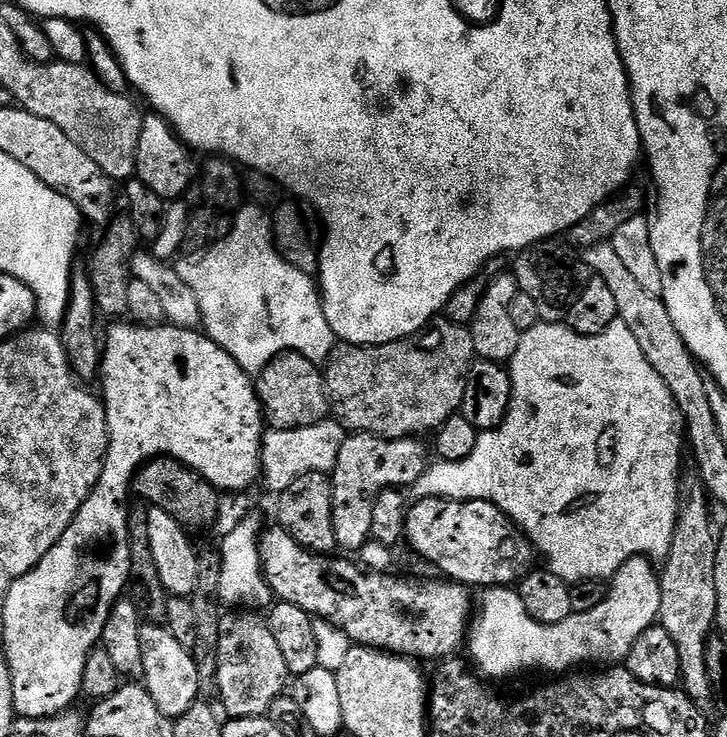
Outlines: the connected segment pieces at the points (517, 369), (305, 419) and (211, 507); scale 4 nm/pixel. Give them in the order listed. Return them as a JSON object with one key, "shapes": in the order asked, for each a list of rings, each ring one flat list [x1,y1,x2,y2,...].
{"shapes":[[[618,318,609,328,602,330,602,334,583,336,564,322,559,324,538,322,521,335,518,350,510,361,510,375,512,397,508,412,504,415,499,428,493,428,491,432,480,432,475,437,476,445,470,453,470,458,461,460,449,458,441,464,429,463,422,478,418,478,418,482,410,486,411,499,417,501,424,500,427,496,445,496,447,500,485,500,498,506,498,510,505,512,528,535,528,540,536,547,548,571,558,574,558,578,562,578,570,585,581,584,584,580,607,581,615,576,616,571,627,560,635,556,646,556,653,562,665,561,679,516,682,483,680,467,684,464,684,456,686,460,686,429,684,416,678,410,666,382,662,382,654,366,646,362,646,354,642,354,638,338,630,334,630,326,626,326,626,322]],[[297,352,275,356,255,377,256,396,264,411,267,427,272,430,309,428,329,419,328,387,321,365,310,362]],[[158,456,145,462,132,479,132,492,149,500,147,503,151,507,166,510,166,514,170,514,170,518,174,518,186,530,208,528,220,516,222,496,218,489,206,482,206,478,169,456]]]}

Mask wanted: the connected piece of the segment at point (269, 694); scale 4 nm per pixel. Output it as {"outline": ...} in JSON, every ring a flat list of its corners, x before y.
{"outline":[[228,610,221,618,218,633,216,679,214,691,220,695,223,715,233,720,255,716,267,717,271,703,285,695,290,673,278,650,278,641,267,619,256,610]]}

